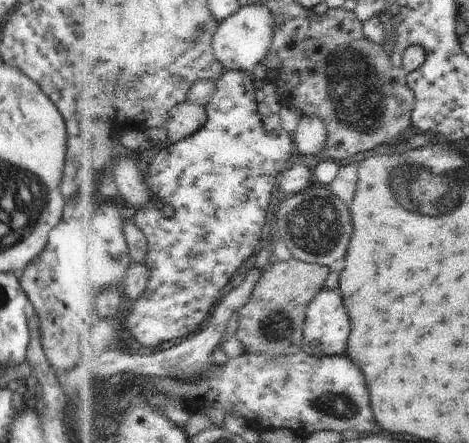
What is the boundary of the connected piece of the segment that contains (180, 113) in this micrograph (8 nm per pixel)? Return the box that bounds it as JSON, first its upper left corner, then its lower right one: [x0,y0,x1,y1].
[164,100,208,144]

